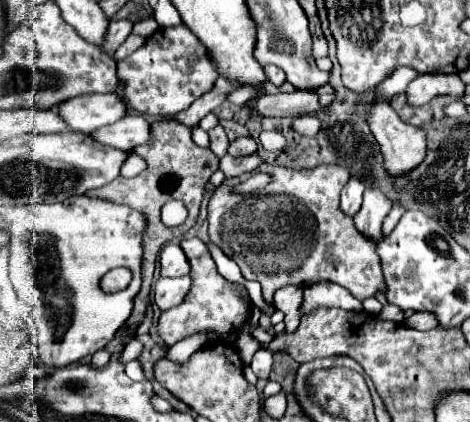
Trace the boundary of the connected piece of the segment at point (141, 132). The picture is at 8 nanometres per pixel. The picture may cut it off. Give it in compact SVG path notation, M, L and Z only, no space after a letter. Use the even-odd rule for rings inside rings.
M129 114L107 128L99 128L99 132L93 132L91 136L111 148L131 152L135 146L151 142L151 126L141 114Z

